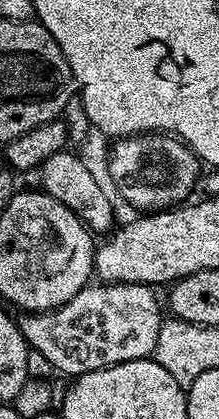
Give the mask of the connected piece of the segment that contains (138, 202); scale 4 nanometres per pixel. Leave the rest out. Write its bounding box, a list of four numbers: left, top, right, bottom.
[109,133,203,213]

